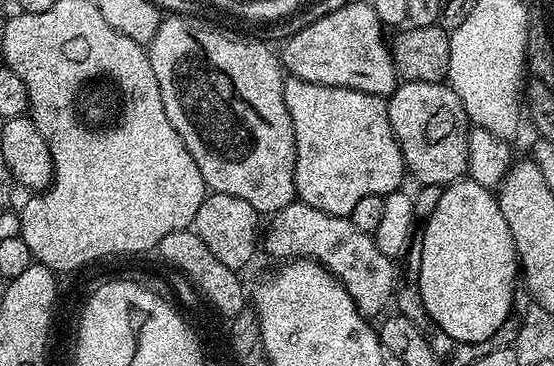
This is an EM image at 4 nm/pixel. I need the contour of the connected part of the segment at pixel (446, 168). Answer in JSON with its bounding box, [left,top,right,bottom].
[388,83,472,186]

